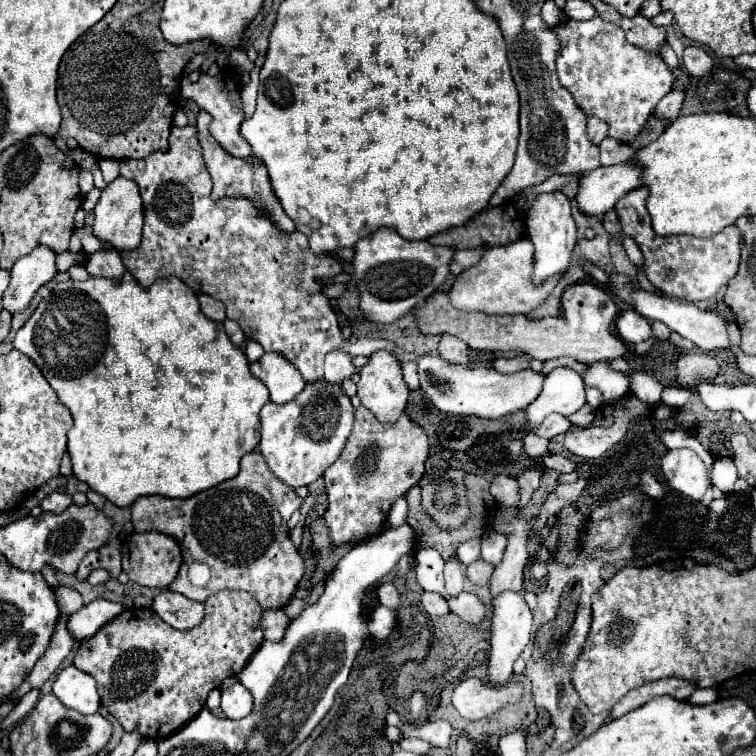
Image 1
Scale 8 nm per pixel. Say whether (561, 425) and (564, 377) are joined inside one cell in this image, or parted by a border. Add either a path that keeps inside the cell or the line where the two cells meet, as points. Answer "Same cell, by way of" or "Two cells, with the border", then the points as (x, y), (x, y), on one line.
Two cells, with the border (535, 433), (535, 430), (543, 423), (543, 420), (548, 415), (559, 413), (563, 416), (568, 417)

